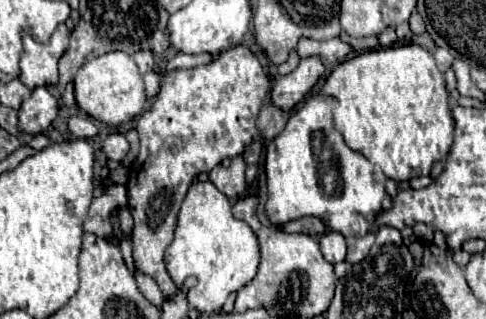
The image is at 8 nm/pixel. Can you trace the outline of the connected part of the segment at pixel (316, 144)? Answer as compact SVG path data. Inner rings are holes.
M313 95L307 99L287 121L283 133L279 133L269 145L265 155L265 173L267 173L267 189L269 199L265 205L265 213L271 223L287 223L305 215L319 217L331 231L341 235L365 235L371 231L377 213L381 211L381 201L385 197L385 173L379 165L369 163L361 153L349 149L335 129L333 109L335 99L327 95Z

